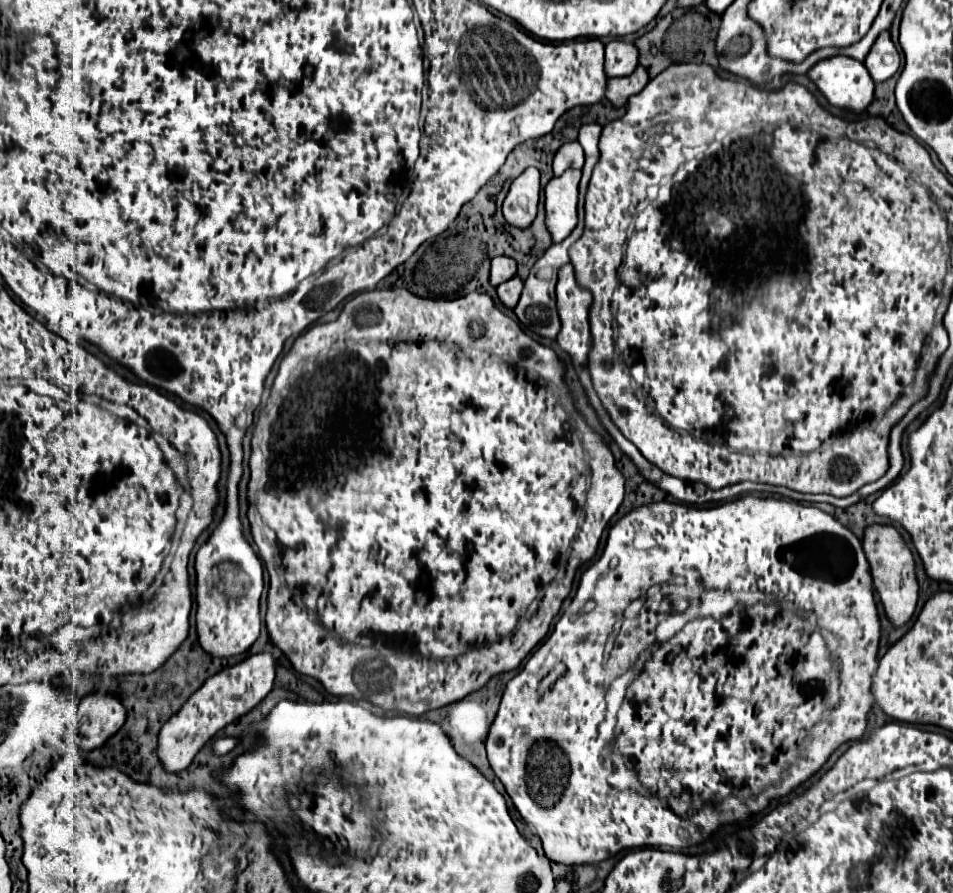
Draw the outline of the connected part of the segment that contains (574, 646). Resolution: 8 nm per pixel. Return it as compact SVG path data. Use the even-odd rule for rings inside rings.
M753 495L724 502L710 509L698 509L667 500L642 505L632 509L610 529L602 557L582 573L578 591L570 607L566 607L554 625L554 631L528 659L524 669L512 681L508 681L498 715L486 739L488 761L496 777L504 783L506 793L520 811L522 819L536 829L538 837L542 839L544 853L550 861L564 865L594 865L624 849L634 847L692 847L708 839L718 827L744 821L760 813L768 807L770 799L790 795L800 783L820 771L842 743L858 741L864 737L868 713L874 705L870 687L872 675L878 669L878 643L880 619L874 601L872 575L862 551L862 543L832 515L806 503ZM638 531L646 531L650 537L654 537L656 545L650 551L634 549L632 541ZM652 585L658 585L658 593L662 593L662 597L654 597L656 609L652 613L656 617L660 617L658 603L664 603L664 611L668 611L666 605L670 601L674 603L674 599L680 599L680 585L684 603L698 597L702 589L704 593L696 605L688 605L686 611L670 611L670 615L658 623L656 638L660 643L658 649L652 651L652 659L644 665L644 671L636 675L636 679L630 672L616 677L606 687L604 701L604 693L600 693L600 689L604 689L604 683L610 679L610 665L604 663L606 641L614 631L614 623L624 617L626 607L644 595ZM728 587L742 591L756 587L760 591L772 593L780 601L790 599L794 609L814 611L818 615L818 625L828 629L828 645L816 626L806 623L800 613L778 609L776 601L766 605L756 603L752 607L738 605L732 609L738 603L738 595L734 591L720 591ZM560 661L566 667L566 671L560 675L560 681L548 681L548 685L542 687L544 677ZM826 679L828 685L824 687L824 699L827 707L833 708L842 695L840 703L832 711L832 721L828 725L822 721L816 721L816 725L812 721L802 721L802 705L808 705L810 717L822 719L826 707L822 699L814 699L814 695L818 695L816 683ZM600 723L600 729L614 727L614 741L618 751L624 755L628 769L636 771L648 793L656 793L660 799L682 799L686 793L690 797L700 797L692 795L692 791L702 787L704 779L710 779L710 799L694 798L692 804L695 809L699 809L705 801L712 801L712 807L704 805L700 811L682 819L672 813L664 801L656 803L652 795L642 795L638 791L618 791L604 783L610 775L610 769L604 765L600 748L610 742L598 737ZM552 781L558 785L552 787Z

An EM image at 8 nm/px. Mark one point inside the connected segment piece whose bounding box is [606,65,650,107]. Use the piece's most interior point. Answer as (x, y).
(619, 89)

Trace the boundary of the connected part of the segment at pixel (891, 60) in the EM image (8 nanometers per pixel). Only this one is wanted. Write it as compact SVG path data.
M882 31L878 35L868 57L864 59L864 65L866 65L866 69L870 71L870 75L876 83L890 79L898 71L900 55L898 55L888 31Z

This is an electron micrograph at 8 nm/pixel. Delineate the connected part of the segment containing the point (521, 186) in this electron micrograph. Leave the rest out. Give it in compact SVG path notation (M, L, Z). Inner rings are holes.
M528 167L520 177L512 181L512 187L504 199L502 213L506 221L518 229L532 225L540 199L540 173L536 167Z

